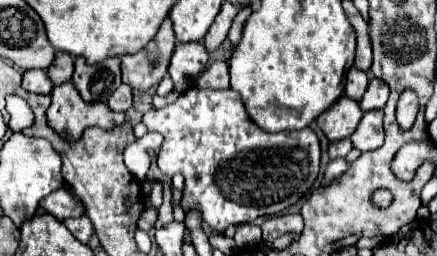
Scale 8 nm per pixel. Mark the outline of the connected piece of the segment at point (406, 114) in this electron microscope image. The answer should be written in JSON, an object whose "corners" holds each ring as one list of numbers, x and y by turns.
{"corners":[[406,88,406,92,402,92,402,96,398,98,398,104,396,104,398,126,402,130,410,130,414,126,417,114,418,96,414,96,414,92,410,92,410,88]]}

